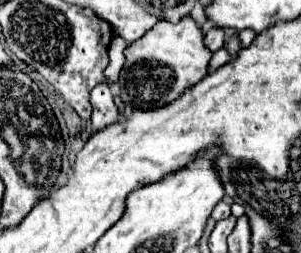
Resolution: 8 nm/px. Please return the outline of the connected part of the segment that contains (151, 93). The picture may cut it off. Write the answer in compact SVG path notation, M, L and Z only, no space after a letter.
M183 16L177 24L161 20L139 40L127 44L125 66L119 76L121 100L131 108L159 108L167 106L183 94L185 88L195 86L207 76L211 52L203 44L203 30L191 16Z

